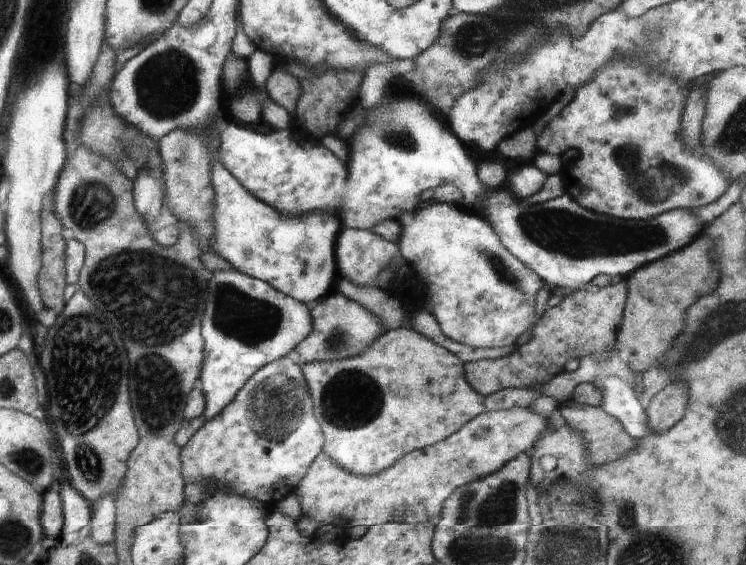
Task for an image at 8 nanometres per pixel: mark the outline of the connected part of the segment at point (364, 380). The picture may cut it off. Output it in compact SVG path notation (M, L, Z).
M404 326L397 330L388 330L386 334L382 334L382 336L380 336L378 340L374 340L374 342L368 346L368 350L362 352L360 356L352 356L346 358L346 360L340 360L340 362L313 361L312 363L302 364L301 368L303 376L305 377L305 383L311 393L314 417L318 424L320 424L325 439L322 452L329 457L329 460L332 460L332 463L338 464L340 468L352 475L362 477L380 475L410 452L436 445L438 442L448 438L448 436L455 434L476 416L485 412L485 407L482 405L484 397L480 397L466 383L463 376L463 363L459 360L459 357L435 341L424 337L422 333Z

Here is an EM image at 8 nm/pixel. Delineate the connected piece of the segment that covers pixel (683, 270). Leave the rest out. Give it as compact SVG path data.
M698 238L690 246L636 270L628 280L624 322L616 337L618 356L632 370L655 367L661 356L683 330L686 310L718 283L716 268L708 264L708 242Z

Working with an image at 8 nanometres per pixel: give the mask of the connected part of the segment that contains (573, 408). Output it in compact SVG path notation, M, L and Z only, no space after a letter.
M569 402L561 406L559 414L572 429L581 432L593 462L616 460L634 446L635 439L620 427L615 417L604 413L599 407Z

